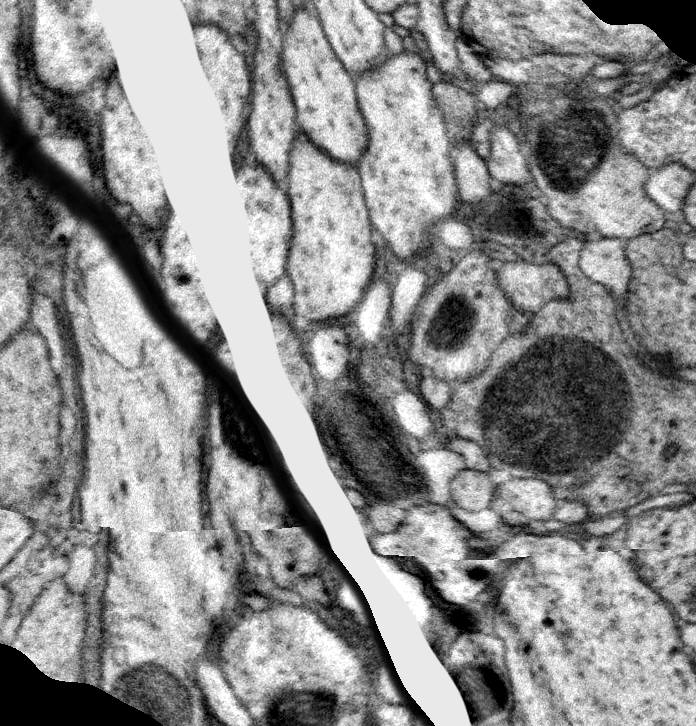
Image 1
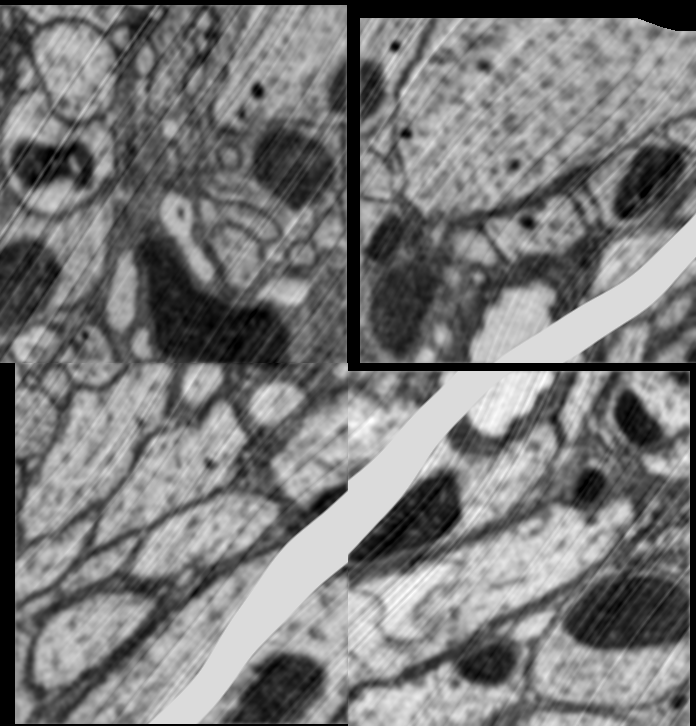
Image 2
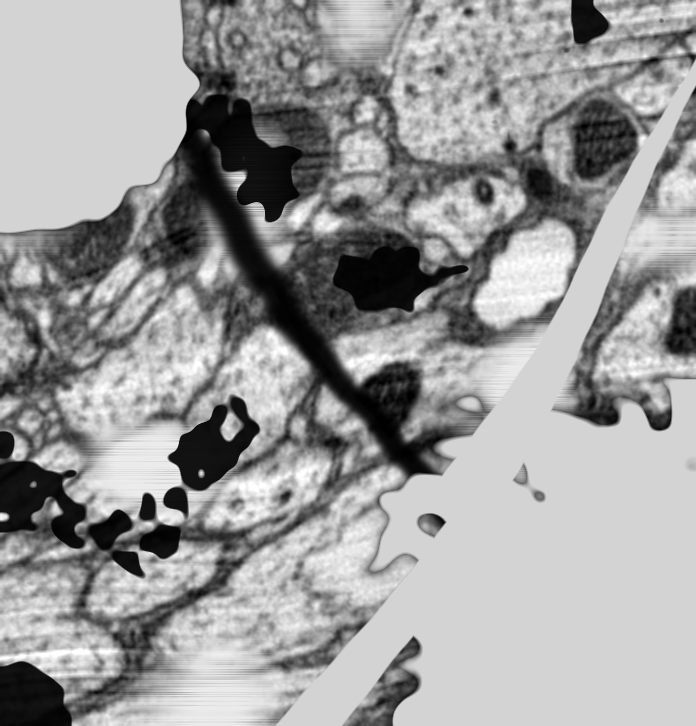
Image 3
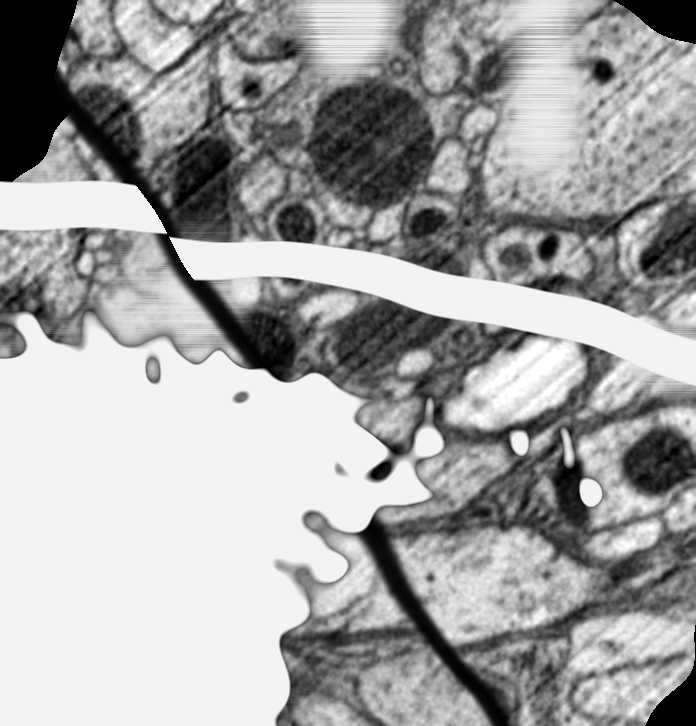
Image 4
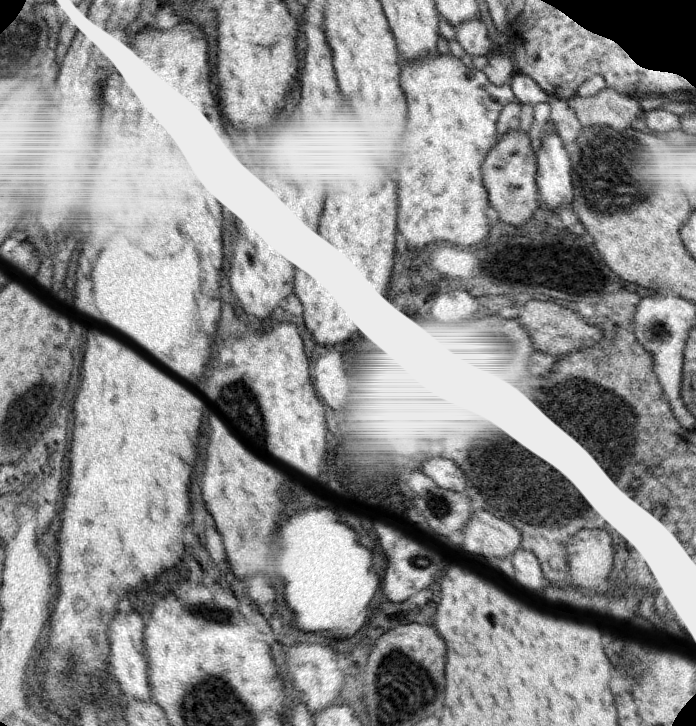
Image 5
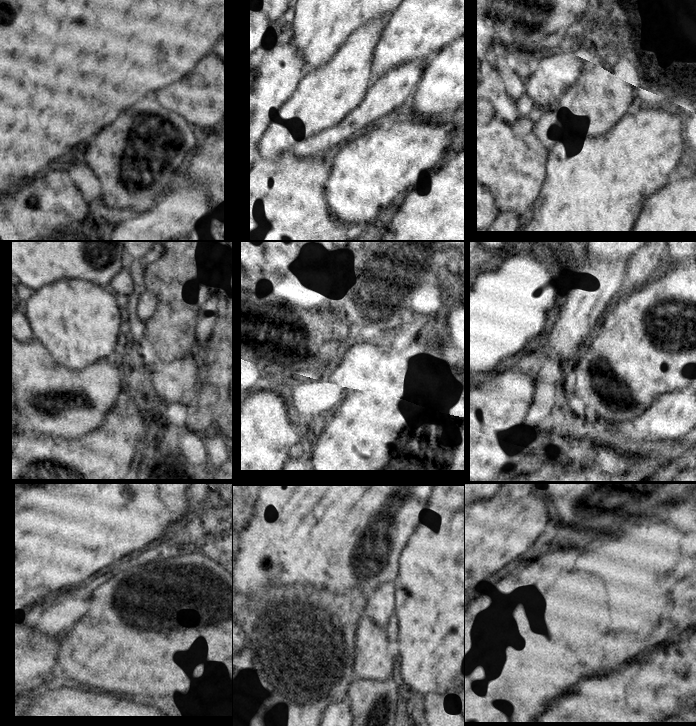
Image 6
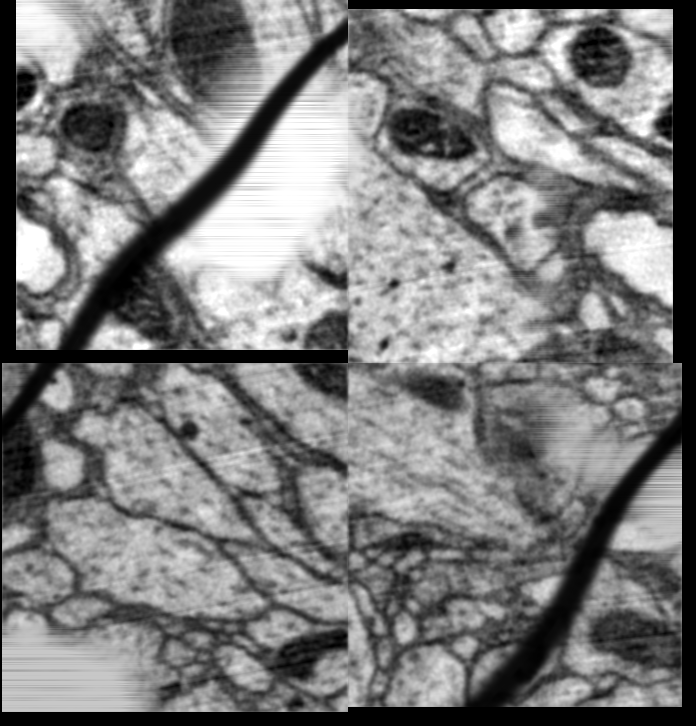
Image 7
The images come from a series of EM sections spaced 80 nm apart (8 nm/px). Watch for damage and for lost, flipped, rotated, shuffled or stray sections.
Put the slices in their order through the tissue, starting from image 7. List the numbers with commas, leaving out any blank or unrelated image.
7, 2, 6, 4, 5, 3, 1

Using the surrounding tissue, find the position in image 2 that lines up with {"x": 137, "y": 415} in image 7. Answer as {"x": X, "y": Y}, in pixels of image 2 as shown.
{"x": 220, "y": 481}

